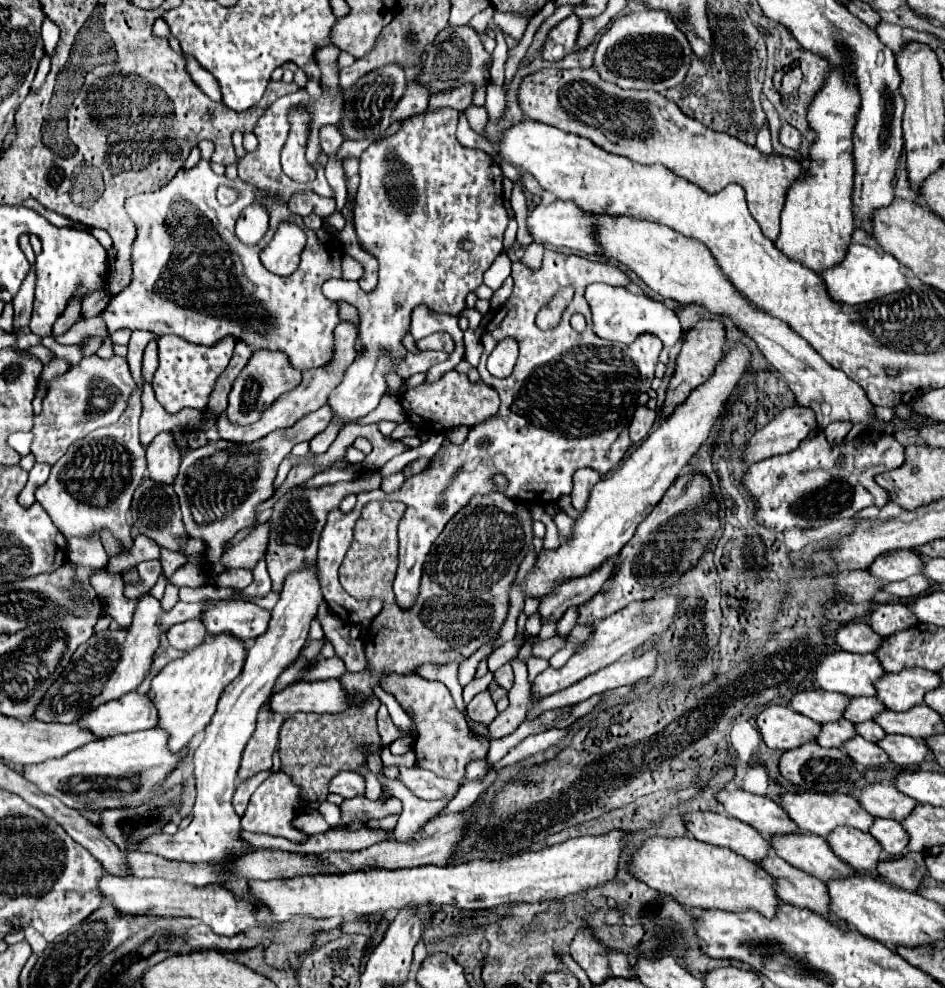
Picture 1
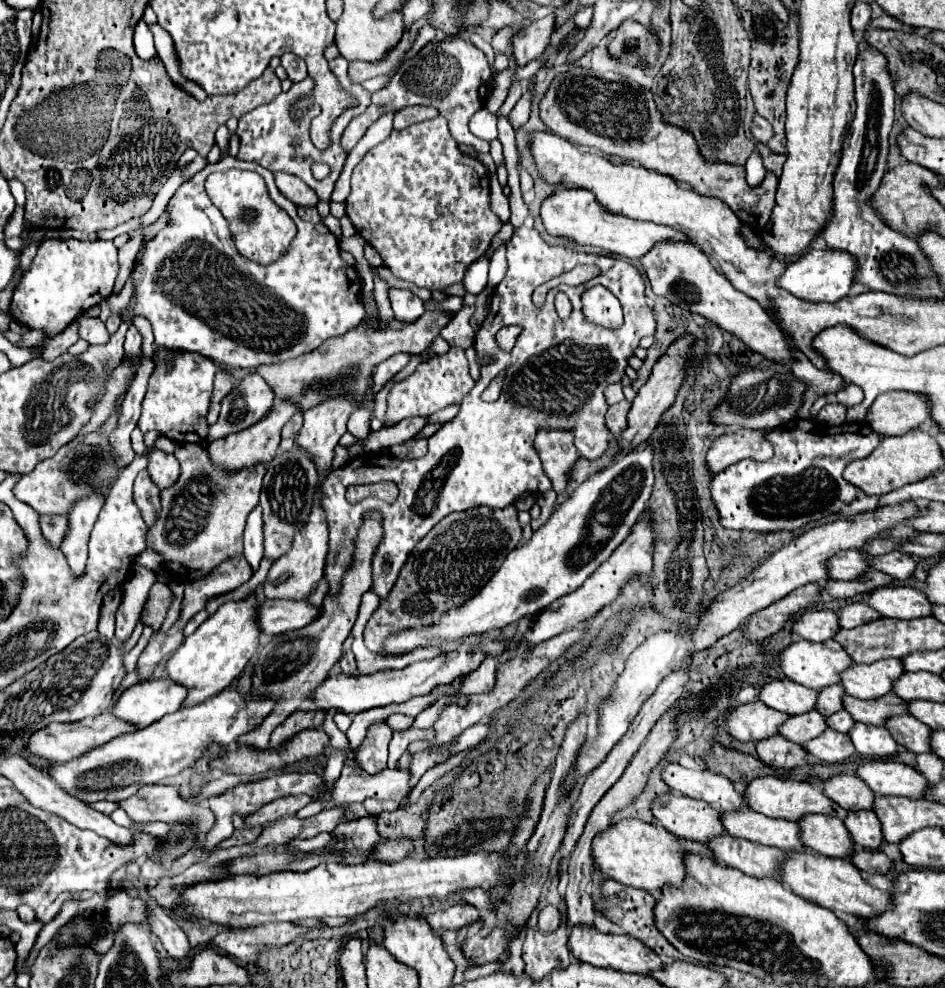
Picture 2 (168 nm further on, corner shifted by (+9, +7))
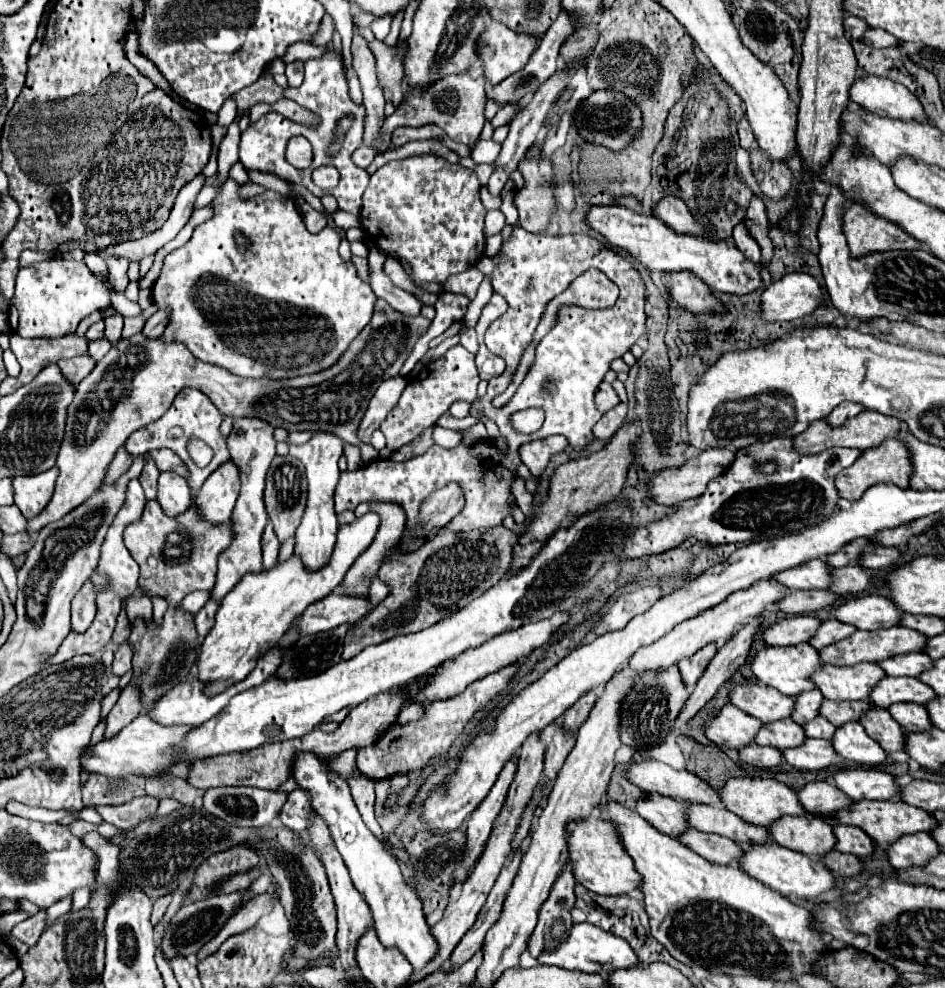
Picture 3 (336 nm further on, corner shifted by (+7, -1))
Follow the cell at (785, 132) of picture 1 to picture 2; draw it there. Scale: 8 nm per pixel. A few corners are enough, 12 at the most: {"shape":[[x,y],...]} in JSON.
{"shape":[[760,115],[752,117],[750,131],[760,143],[772,137],[772,125]]}

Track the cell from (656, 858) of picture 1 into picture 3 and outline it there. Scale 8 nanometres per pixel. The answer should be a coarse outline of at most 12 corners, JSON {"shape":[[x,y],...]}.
{"shape":[[570,823],[572,871],[598,895],[640,889],[614,823]]}

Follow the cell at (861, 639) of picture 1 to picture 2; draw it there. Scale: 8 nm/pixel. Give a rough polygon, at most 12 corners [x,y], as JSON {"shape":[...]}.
{"shape":[[804,611],[792,623],[792,635],[828,641],[840,627],[836,613]]}

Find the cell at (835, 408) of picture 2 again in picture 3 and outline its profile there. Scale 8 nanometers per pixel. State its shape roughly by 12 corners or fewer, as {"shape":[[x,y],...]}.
{"shape":[[846,401],[826,417],[828,425],[840,427],[864,411],[862,405]]}

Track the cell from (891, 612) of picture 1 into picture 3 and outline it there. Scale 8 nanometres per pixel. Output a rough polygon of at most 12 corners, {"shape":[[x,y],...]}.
{"shape":[[828,619],[810,645],[822,649],[856,633],[854,625]]}

